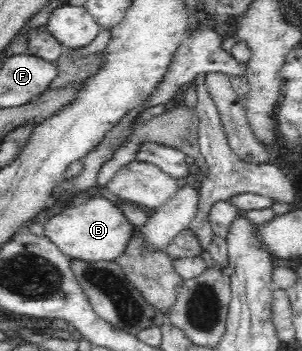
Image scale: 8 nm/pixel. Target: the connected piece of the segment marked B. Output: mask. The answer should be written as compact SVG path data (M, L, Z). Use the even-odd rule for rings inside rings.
M102 195L93 196L85 204L65 207L42 223L44 235L69 260L95 262L115 261L124 254L134 226L121 214L119 207Z

